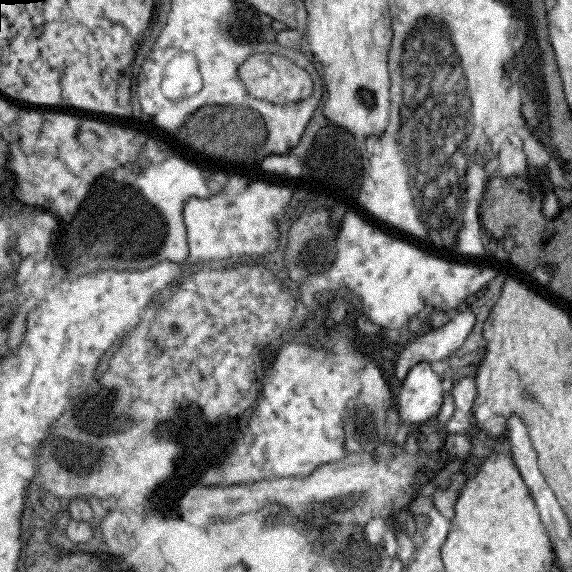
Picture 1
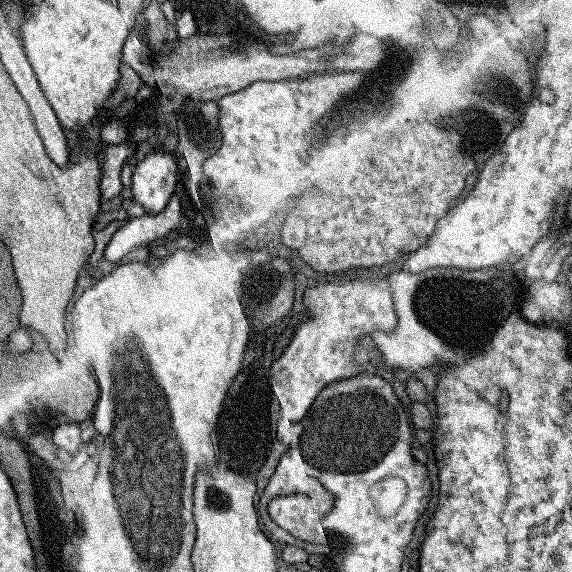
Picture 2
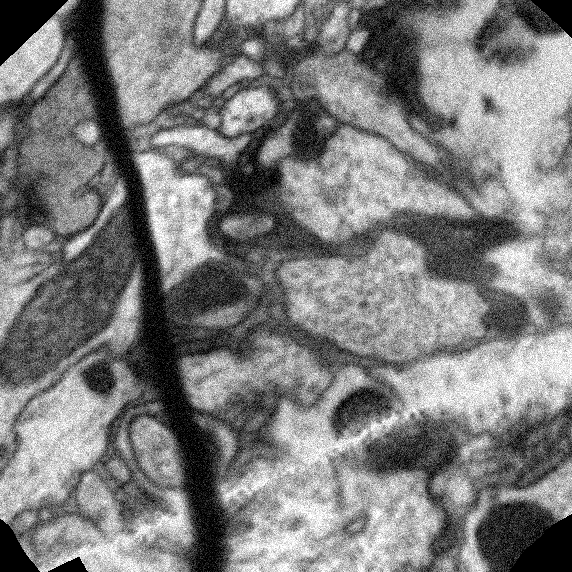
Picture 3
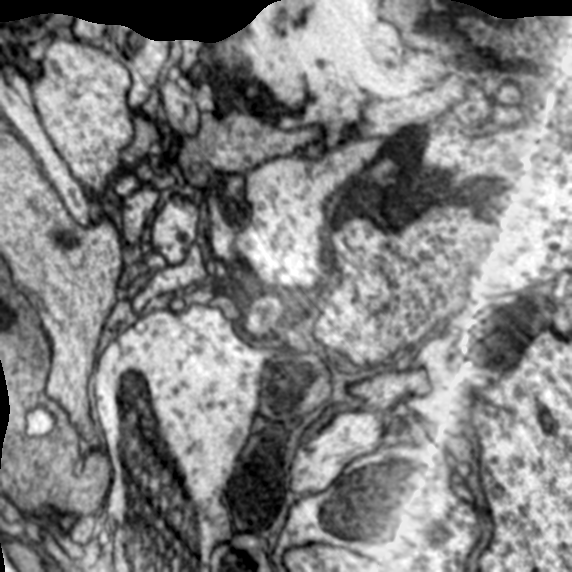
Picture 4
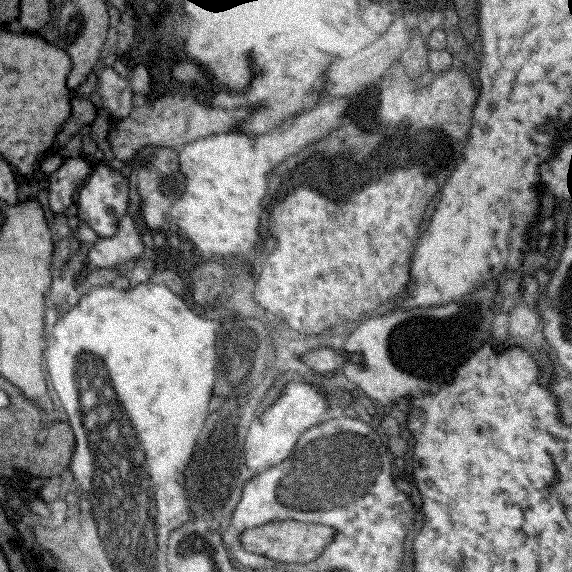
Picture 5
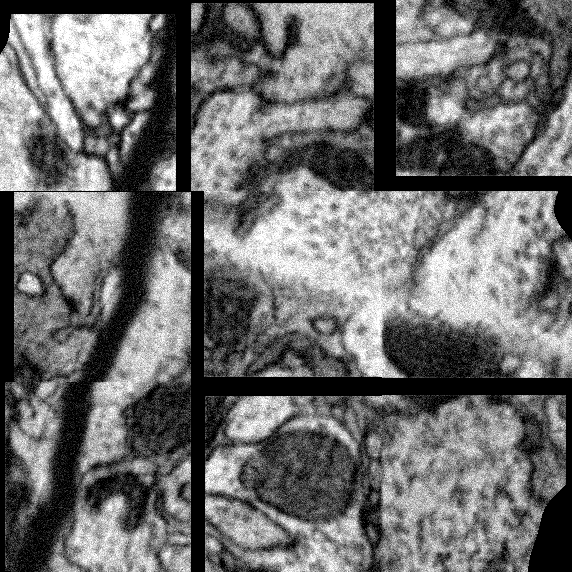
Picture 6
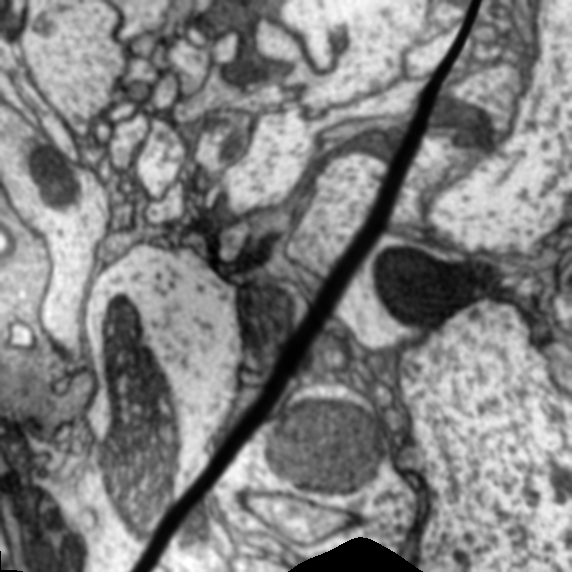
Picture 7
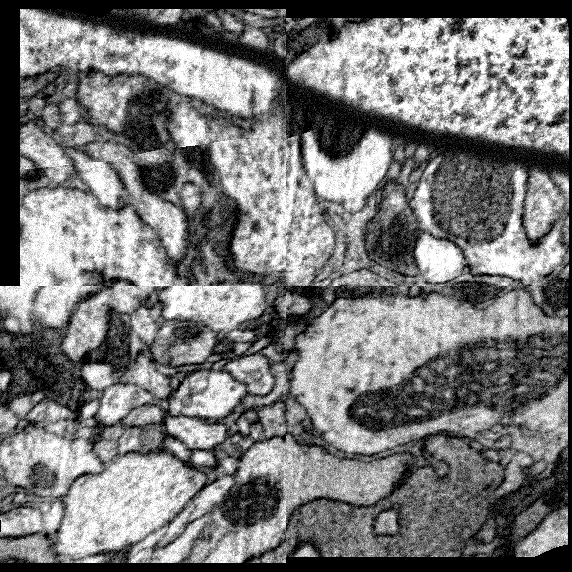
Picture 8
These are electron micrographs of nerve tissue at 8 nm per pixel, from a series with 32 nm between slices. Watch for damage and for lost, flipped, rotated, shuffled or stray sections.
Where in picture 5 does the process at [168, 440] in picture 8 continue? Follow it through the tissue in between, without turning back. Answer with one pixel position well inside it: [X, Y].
[73, 150]

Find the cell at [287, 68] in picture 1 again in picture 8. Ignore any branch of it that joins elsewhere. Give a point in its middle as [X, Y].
[544, 202]

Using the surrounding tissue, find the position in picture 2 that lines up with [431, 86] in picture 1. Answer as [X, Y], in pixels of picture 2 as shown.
[152, 507]

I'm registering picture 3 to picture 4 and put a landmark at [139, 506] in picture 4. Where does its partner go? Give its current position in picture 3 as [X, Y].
[85, 266]

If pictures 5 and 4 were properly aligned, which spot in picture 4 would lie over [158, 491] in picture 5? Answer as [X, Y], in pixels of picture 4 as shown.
[199, 514]

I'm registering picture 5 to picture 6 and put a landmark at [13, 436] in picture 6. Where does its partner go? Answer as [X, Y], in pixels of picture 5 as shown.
[37, 535]

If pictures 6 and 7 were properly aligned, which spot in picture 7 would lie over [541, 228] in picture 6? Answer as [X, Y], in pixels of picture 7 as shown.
[567, 165]

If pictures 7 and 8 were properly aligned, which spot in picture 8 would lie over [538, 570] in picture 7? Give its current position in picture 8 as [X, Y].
[538, 48]

